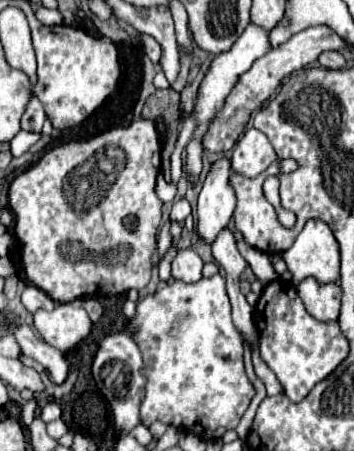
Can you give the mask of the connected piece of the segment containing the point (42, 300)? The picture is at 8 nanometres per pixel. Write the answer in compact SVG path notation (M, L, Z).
M27 285L27 287L25 287L25 291L23 291L23 295L21 295L21 301L23 301L23 305L25 305L31 313L35 313L37 309L53 311L53 309L59 305L59 303L53 301L43 289L39 289L39 287L35 287L35 285Z

